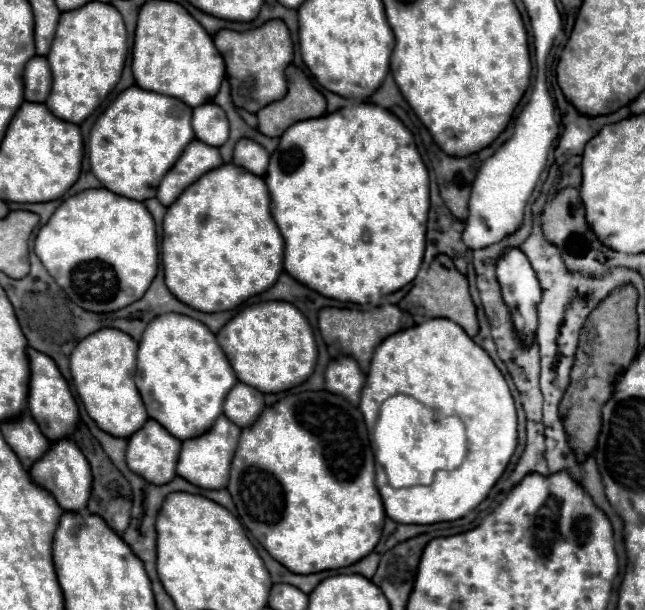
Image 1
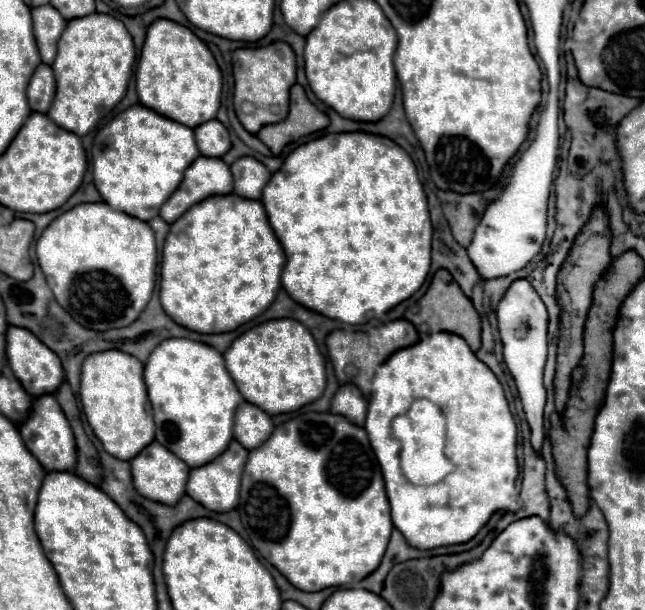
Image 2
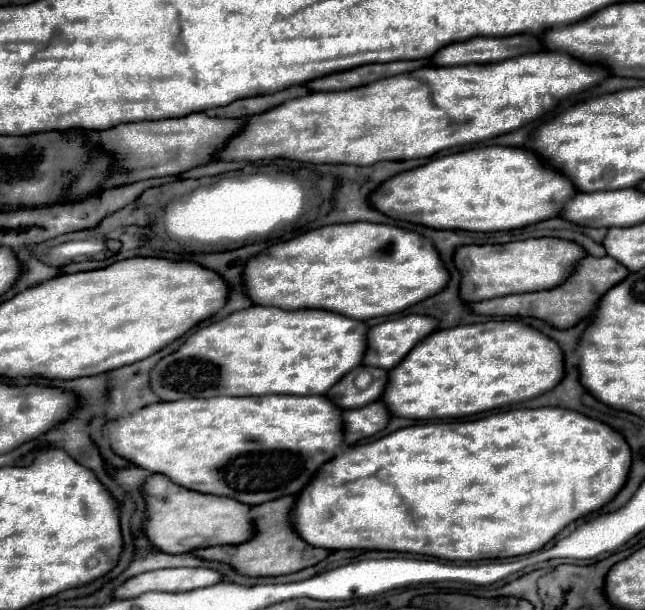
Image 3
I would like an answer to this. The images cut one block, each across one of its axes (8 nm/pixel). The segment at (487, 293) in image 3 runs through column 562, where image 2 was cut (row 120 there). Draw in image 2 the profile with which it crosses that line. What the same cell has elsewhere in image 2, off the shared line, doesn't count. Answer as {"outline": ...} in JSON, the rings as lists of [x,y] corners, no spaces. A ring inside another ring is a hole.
{"outline":[[[274,42],[266,48],[238,50],[232,56],[234,66],[234,110],[242,126],[256,134],[262,126],[274,124],[288,114],[290,86],[296,84],[296,56],[286,42]]]}

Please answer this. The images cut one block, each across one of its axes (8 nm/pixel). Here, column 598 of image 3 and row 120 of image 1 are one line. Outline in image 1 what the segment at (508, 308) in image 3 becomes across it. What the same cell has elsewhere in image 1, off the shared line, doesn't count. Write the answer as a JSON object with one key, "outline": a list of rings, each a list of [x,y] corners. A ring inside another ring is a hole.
{"outline":[[[294,64],[290,66],[292,68],[286,70],[286,74],[290,74],[286,96],[282,100],[270,102],[266,108],[256,112],[258,130],[270,138],[282,136],[288,126],[300,120],[318,118],[326,112],[326,98],[312,86],[308,76],[300,68],[296,68]],[[292,74],[298,74],[298,84]]]}

